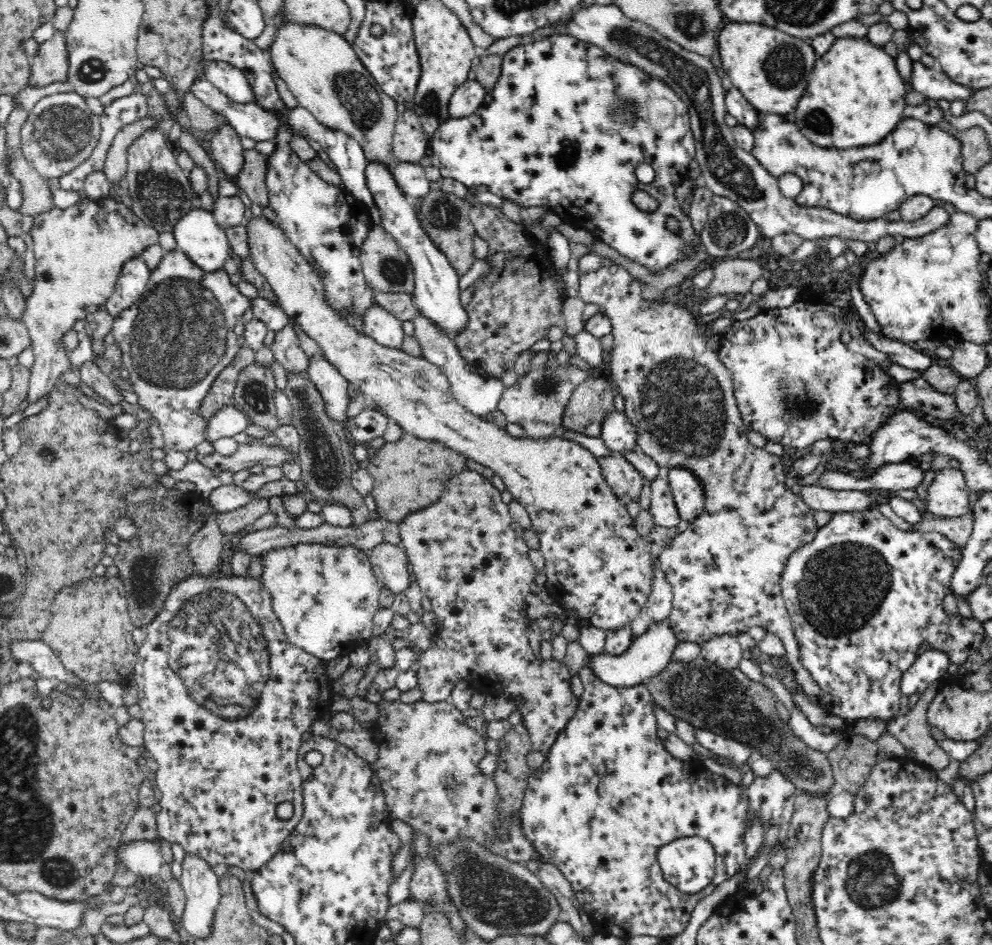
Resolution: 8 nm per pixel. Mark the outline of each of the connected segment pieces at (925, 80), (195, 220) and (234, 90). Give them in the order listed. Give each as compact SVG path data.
M914 61L911 69L911 81L914 90L934 100L963 100L974 94L973 89L956 84L940 68L928 68L920 61Z
M192 209L174 226L177 248L204 272L217 272L232 256L226 230L216 225L210 211Z
M224 61L204 62L204 75L218 90L238 104L255 102L255 96L245 73Z

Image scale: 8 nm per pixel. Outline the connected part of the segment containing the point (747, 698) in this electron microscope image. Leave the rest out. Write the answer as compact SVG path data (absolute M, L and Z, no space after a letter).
M704 657L692 661L670 660L664 670L645 682L655 706L682 719L695 729L713 731L723 738L750 745L757 755L768 759L780 756L778 770L796 785L797 793L827 795L834 785L832 768L826 753L809 748L784 725L776 712L773 692L764 683L754 681L738 668L726 670Z

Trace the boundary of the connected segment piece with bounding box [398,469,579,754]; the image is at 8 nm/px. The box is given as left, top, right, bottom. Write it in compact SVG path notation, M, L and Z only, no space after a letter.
M464 469L462 472L456 473L450 479L444 487L442 496L432 504L422 508L420 510L414 510L414 512L408 512L400 522L398 522L400 541L406 548L406 558L409 562L409 568L414 571L414 582L420 587L420 591L424 594L424 598L427 598L431 602L431 610L436 614L437 631L430 643L423 645L423 648L418 652L419 658L414 668L418 682L418 687L422 694L420 700L428 701L428 703L437 703L442 701L450 701L450 692L452 692L452 686L456 680L466 680L469 687L477 693L484 695L499 695L504 696L508 700L514 703L514 710L521 714L522 724L528 731L528 737L532 744L532 749L545 754L556 740L556 736L566 728L568 720L574 716L576 712L577 704L579 703L578 697L572 693L570 688L570 672L568 667L562 662L562 660L543 660L536 657L536 654L532 652L532 646L528 643L528 624L526 619L526 598L531 593L530 585L534 582L534 579L538 577L541 570L537 568L530 558L528 557L528 546L524 542L524 529L510 515L508 505L502 501L500 496L501 492L494 487L491 479L484 478L480 473Z

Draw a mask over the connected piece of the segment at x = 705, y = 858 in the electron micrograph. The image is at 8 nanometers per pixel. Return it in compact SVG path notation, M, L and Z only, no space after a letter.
M680 837L657 852L664 879L677 890L700 894L715 876L715 848L702 837Z

